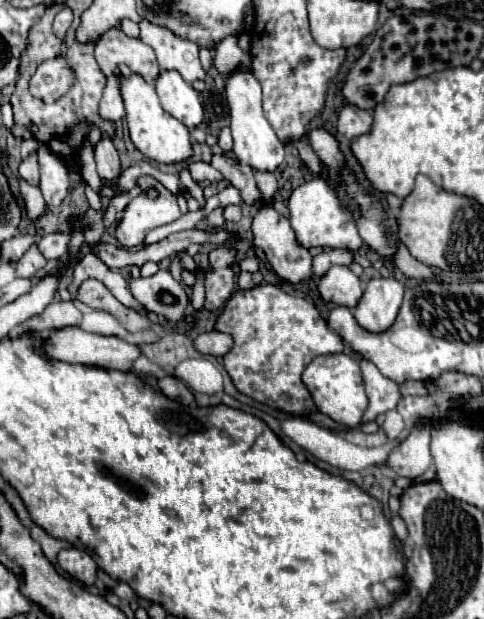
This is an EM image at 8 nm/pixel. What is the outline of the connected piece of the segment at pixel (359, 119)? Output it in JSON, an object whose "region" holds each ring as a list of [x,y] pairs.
{"region":[[[344,106],[338,116],[338,132],[348,140],[366,134],[372,126],[372,112],[358,106]]]}

